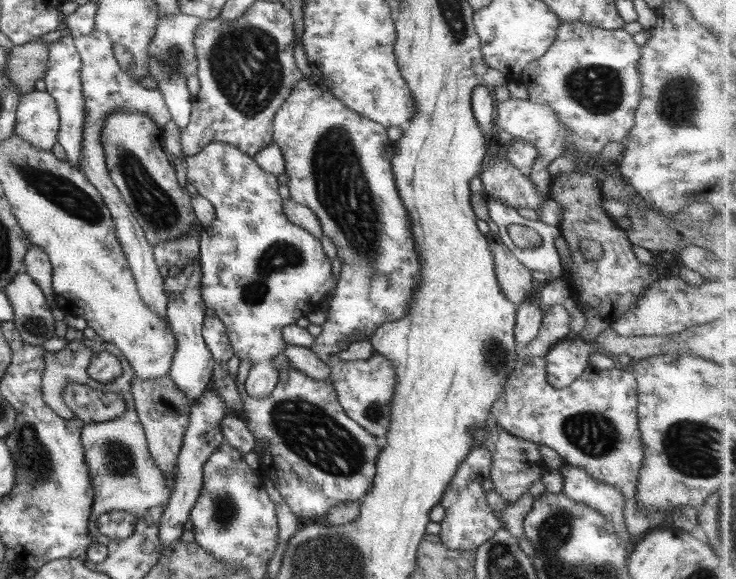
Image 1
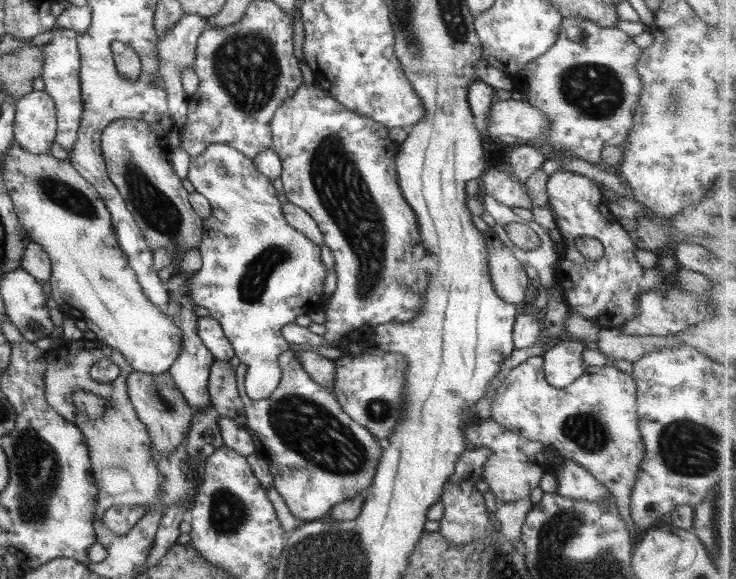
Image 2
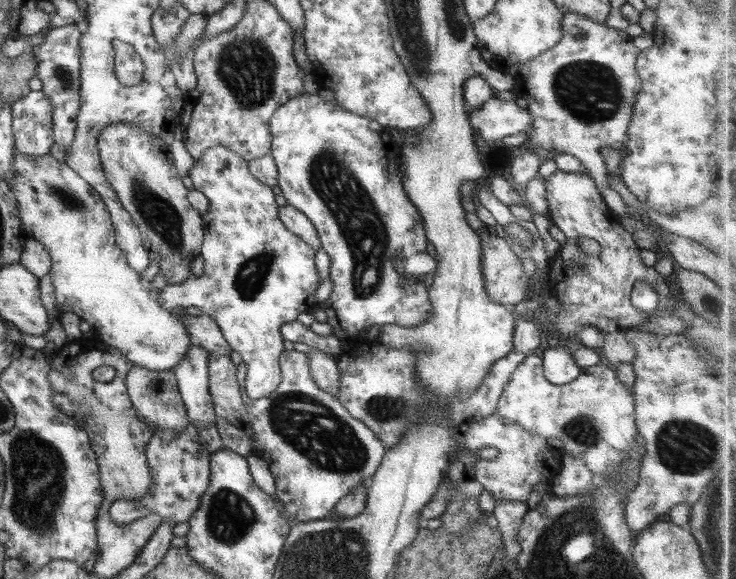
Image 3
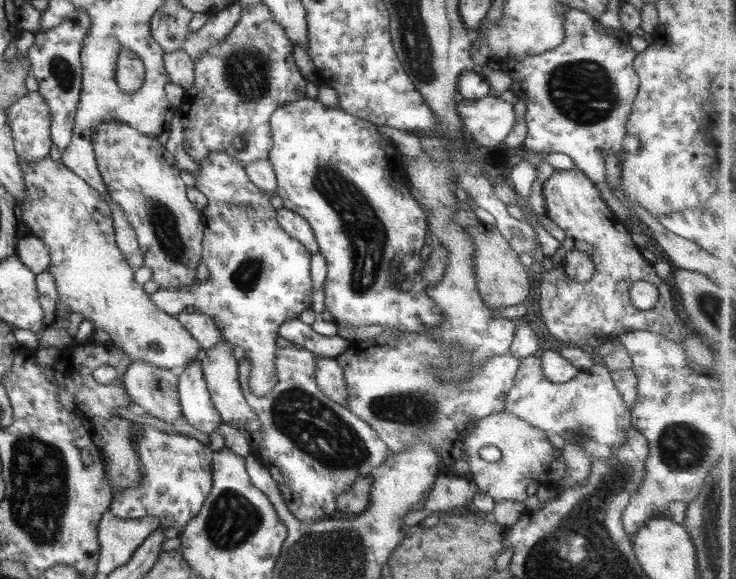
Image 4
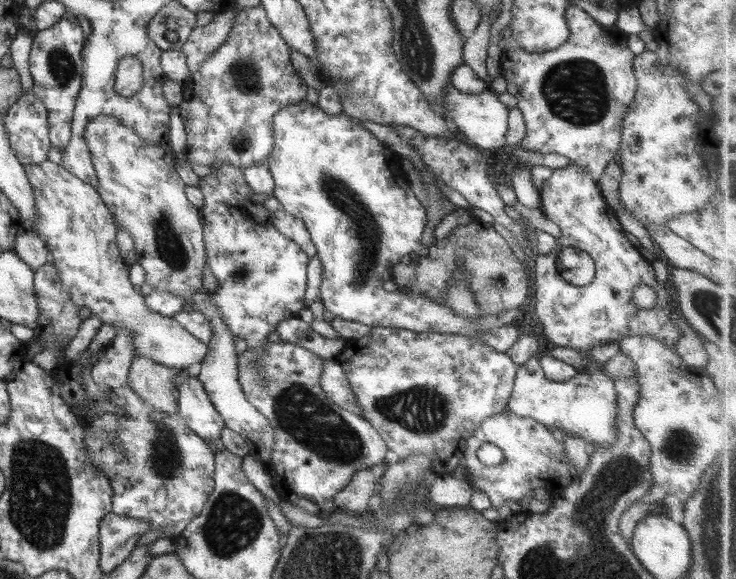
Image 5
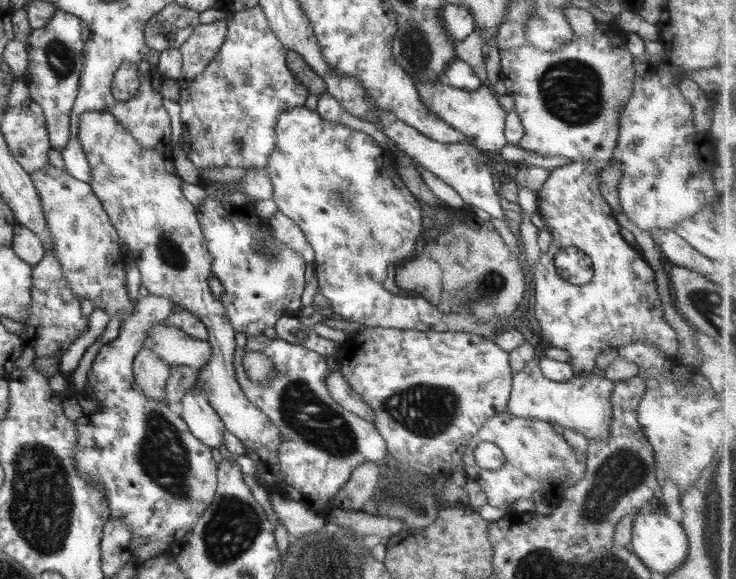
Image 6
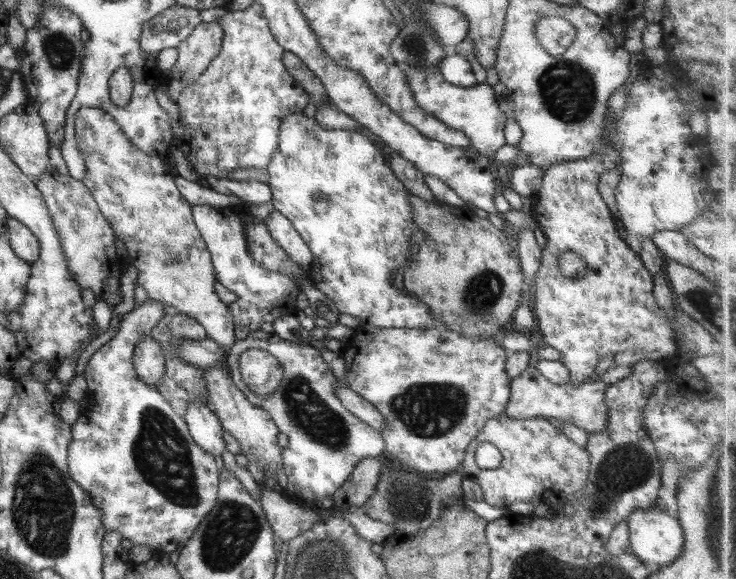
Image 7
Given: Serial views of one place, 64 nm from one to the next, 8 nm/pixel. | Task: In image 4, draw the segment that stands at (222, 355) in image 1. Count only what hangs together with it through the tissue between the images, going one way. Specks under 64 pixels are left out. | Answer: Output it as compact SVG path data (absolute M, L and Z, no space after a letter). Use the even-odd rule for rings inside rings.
M184 311L178 313L176 318L204 350L215 348L221 344L223 334L211 316L200 312Z

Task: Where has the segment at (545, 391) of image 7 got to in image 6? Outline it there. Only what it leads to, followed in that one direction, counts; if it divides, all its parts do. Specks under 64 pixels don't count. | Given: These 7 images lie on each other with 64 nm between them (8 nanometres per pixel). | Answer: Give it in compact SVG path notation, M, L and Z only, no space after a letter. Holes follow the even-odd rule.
M539 357L530 360L522 370L513 374L510 400L508 401L508 412L514 417L536 419L550 424L559 424L564 428L576 430L584 434L589 440L594 438L610 438L610 422L612 418L612 401L610 394L614 390L615 382L606 377L595 375L590 372L586 376L574 375L568 382L554 382L543 375L539 367Z

